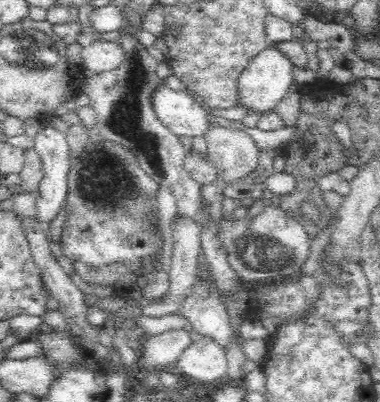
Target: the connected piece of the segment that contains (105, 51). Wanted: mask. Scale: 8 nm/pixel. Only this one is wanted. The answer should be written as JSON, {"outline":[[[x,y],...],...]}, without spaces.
{"outline":[[[98,40],[82,49],[80,68],[90,75],[98,76],[118,69],[124,60],[124,53],[116,43]]]}

